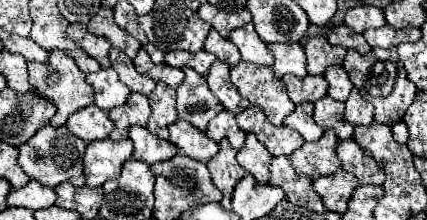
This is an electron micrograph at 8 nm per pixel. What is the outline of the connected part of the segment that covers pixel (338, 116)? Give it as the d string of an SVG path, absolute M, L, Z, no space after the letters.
M324 96L322 100L314 102L314 120L324 130L334 130L340 140L350 140L354 136L354 126L348 124L344 118L344 104L332 100L330 96Z

